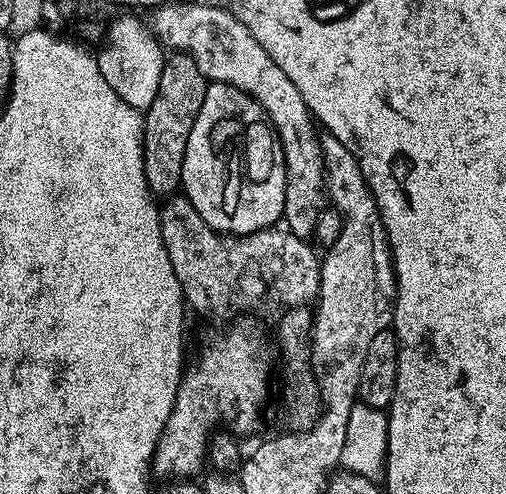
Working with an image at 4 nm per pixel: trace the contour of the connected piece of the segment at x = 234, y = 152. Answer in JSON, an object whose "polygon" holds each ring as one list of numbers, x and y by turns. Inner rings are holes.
{"polygon":[[212,82,208,85,201,112,197,112,193,132,189,132,189,140,185,144,181,190,189,204,197,208,197,216,201,216,201,220,205,220,205,224,218,234,252,234,272,229,282,219,285,208,283,145,257,100,229,84]]}

